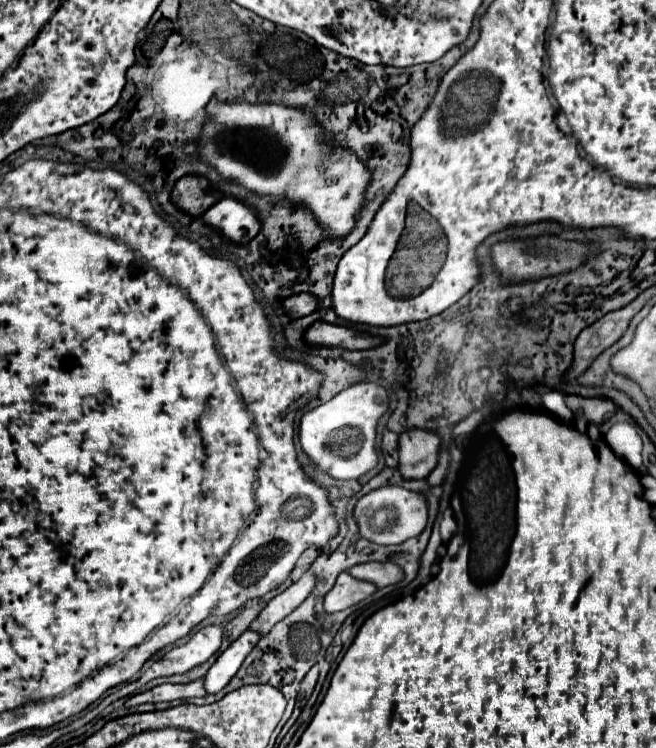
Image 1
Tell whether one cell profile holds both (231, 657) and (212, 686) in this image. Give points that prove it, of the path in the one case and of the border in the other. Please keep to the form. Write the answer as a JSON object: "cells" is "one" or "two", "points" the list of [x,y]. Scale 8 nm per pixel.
{"cells":"one","points":[[224,673]]}

